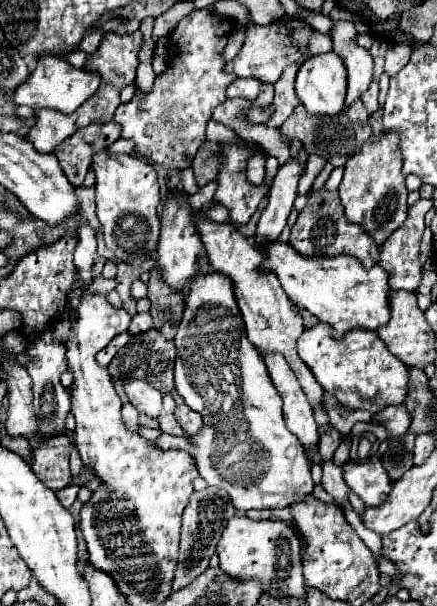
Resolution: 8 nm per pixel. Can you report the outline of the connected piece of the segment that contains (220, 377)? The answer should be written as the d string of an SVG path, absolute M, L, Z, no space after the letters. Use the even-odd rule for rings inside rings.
M206 273L204 277L196 277L196 281L192 281L192 285L188 285L188 289L184 289L184 301L186 301L186 309L184 309L184 317L182 317L182 323L178 327L178 333L176 333L176 369L174 369L174 379L176 379L176 391L178 395L184 399L186 405L190 405L190 409L196 409L202 419L204 419L204 429L196 435L196 437L190 437L190 435L182 435L182 437L172 437L172 435L162 435L156 443L158 447L162 449L182 449L182 451L188 451L196 463L196 469L200 473L200 477L208 483L208 485L214 485L214 487L222 487L228 495L230 495L230 501L232 505L238 509L238 511L250 511L250 509L286 509L286 507L292 507L296 501L302 501L304 497L308 497L314 489L314 481L312 481L312 475L310 475L310 467L312 463L308 461L306 457L306 451L304 451L304 445L300 447L300 441L294 433L290 433L284 425L284 419L282 419L282 401L280 401L280 395L276 393L276 387L272 387L272 381L268 377L268 371L266 371L266 365L262 361L262 355L252 347L252 343L248 341L246 333L244 333L244 321L240 317L240 309L238 309L238 303L236 303L236 297L234 297L234 289L232 289L232 281L228 277L222 277L220 273Z

